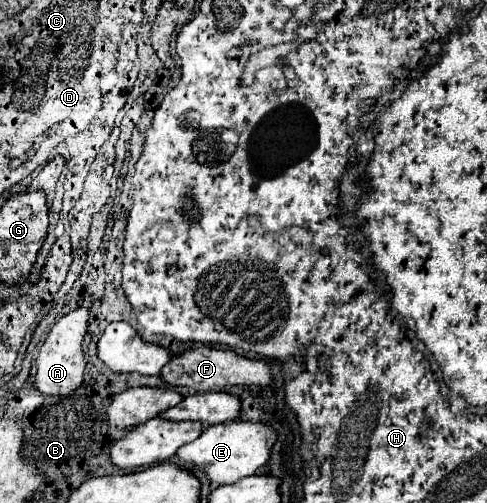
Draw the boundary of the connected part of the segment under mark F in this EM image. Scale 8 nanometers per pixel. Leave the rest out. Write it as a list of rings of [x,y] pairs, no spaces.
[[[197,347],[189,349],[177,357],[173,357],[159,373],[159,377],[165,381],[165,385],[173,389],[195,389],[195,391],[221,391],[231,385],[269,385],[271,373],[267,363],[253,361],[247,357],[241,357],[233,351],[223,349],[211,349],[211,347]]]

